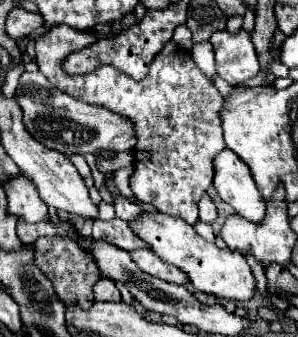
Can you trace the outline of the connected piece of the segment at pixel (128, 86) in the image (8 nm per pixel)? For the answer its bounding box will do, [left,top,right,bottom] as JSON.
[22,16,226,224]

